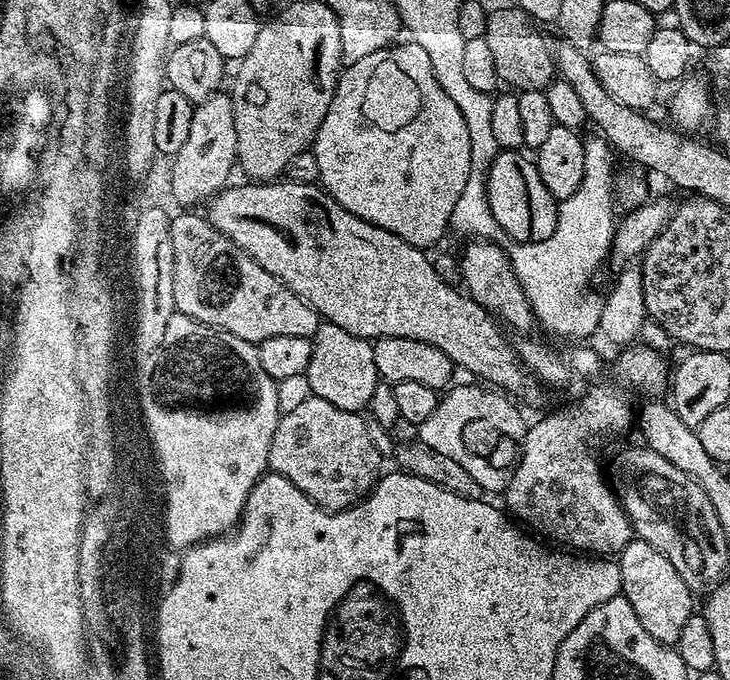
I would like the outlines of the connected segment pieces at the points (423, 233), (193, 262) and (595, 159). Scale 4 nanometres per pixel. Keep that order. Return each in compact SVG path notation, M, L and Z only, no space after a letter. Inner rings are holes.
M411 42L393 43L387 48L378 50L374 54L366 54L366 58L358 58L358 62L348 64L340 73L340 79L336 82L334 98L330 102L330 110L326 118L322 118L322 126L318 130L316 140L312 143L311 152L318 162L318 181L325 192L329 192L335 200L350 214L378 226L382 230L390 230L390 234L398 234L410 246L432 250L437 247L436 243L444 236L444 231L449 231L454 214L454 206L458 198L462 198L462 190L466 187L466 182L470 178L470 130L466 130L466 118L462 118L462 110L438 86L438 78L434 78L434 66L430 64L430 54L422 50L422 46Z
M184 210L181 216L172 216L170 236L174 242L174 302L176 312L181 316L190 316L209 324L211 328L220 328L243 340L259 342L266 338L278 338L278 334L295 336L316 335L322 318L298 294L290 291L280 279L270 274L250 254L243 252L226 234L222 234L203 215L195 216L195 211Z
M590 135L585 139L586 174L582 186L566 198L556 218L556 232L542 242L513 243L510 248L514 274L522 282L522 290L532 304L539 327L565 336L572 342L584 342L600 326L604 296L591 288L596 271L609 259L612 239L616 233L618 212L612 182L614 149L603 136Z

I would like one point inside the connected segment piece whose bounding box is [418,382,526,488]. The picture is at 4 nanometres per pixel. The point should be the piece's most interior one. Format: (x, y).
(464, 414)

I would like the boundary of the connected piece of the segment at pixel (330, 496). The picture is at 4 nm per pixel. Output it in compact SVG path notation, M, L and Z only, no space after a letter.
M309 395L302 406L281 415L268 459L271 471L294 482L306 498L327 512L341 512L360 503L382 475L380 452L364 418L359 412L338 410L338 406Z

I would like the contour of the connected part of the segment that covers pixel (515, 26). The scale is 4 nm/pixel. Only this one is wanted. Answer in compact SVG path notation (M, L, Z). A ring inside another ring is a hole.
M520 7L496 8L487 13L484 37L494 57L494 70L509 89L539 92L547 88L557 75L553 45L548 45L539 23L527 16Z

